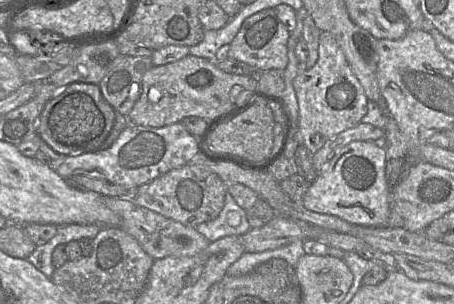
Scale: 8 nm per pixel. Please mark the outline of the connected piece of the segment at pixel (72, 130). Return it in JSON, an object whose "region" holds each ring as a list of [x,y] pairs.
{"region":[[[74,82],[53,96],[45,105],[37,120],[37,135],[41,137],[53,150],[69,154],[81,155],[95,152],[110,134],[116,120],[116,111],[105,100],[99,85],[92,83]]]}

